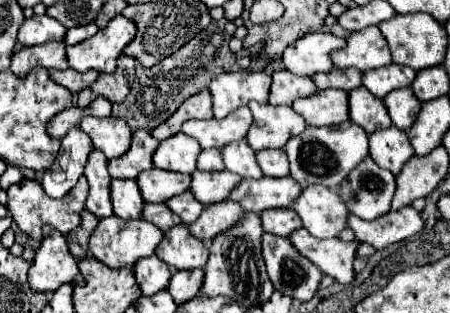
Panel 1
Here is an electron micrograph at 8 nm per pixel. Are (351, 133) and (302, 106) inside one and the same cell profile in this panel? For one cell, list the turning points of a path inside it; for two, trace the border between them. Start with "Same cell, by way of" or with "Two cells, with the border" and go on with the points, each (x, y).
Two cells, with the border (307, 124), (315, 125), (316, 127), (338, 126), (340, 123), (347, 121), (349, 118)

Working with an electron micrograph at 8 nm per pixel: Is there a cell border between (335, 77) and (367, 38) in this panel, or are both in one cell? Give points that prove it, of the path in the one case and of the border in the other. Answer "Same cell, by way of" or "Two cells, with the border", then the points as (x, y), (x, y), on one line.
Two cells, with the border (334, 67), (337, 67), (338, 69), (347, 69), (348, 67), (353, 67), (363, 72)

